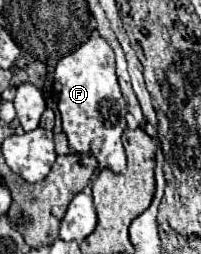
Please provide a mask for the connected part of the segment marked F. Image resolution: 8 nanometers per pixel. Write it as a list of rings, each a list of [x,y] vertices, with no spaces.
[[[90,37],[80,49],[62,57],[54,69],[54,93],[58,111],[62,117],[62,133],[68,137],[68,145],[74,155],[92,155],[98,161],[98,171],[110,169],[114,173],[122,173],[126,169],[126,153],[122,147],[122,133],[126,129],[126,103],[120,93],[114,53],[110,45],[102,37]]]

